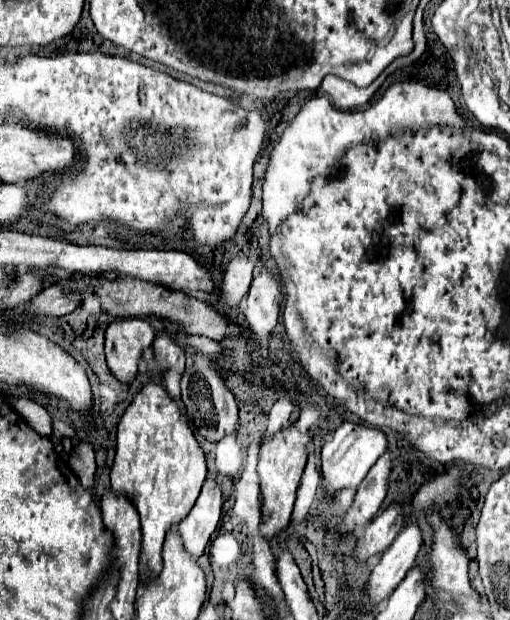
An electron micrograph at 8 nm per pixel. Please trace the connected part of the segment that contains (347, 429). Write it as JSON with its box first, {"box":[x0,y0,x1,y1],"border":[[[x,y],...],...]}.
{"box":[322,421,388,493],"border":[[[352,421],[342,423],[332,435],[332,439],[326,441],[322,447],[322,475],[324,475],[328,493],[334,493],[344,487],[358,487],[366,477],[366,473],[370,471],[370,467],[378,461],[378,457],[386,449],[388,449],[388,439],[384,431],[370,425],[352,423]]]}

